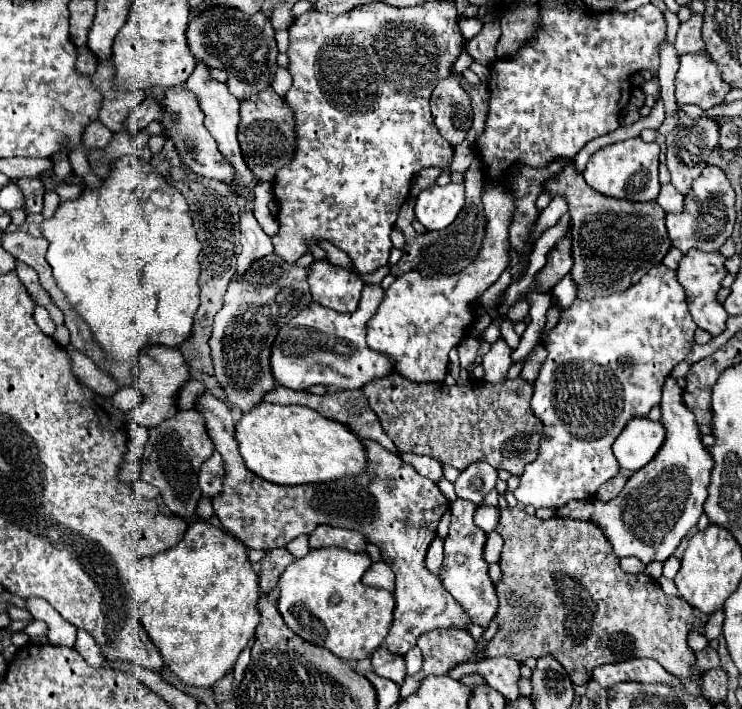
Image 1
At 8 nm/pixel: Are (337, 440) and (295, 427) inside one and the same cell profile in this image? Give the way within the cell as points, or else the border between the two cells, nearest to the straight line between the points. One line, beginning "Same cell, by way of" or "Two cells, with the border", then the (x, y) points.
Same cell, by way of (318, 429)

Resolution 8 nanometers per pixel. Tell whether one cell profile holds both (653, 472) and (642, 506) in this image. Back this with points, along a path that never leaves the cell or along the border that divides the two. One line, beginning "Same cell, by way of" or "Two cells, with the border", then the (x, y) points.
Same cell, by way of (644, 492)

